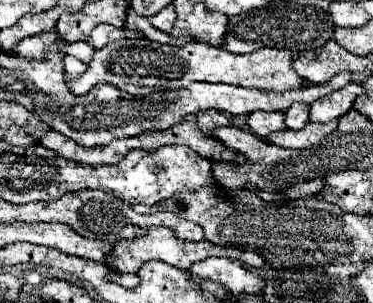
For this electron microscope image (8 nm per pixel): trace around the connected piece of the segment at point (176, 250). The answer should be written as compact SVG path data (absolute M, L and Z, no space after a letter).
M159 226L159 228L151 228L147 232L147 236L143 238L133 238L133 240L121 240L113 246L113 256L109 258L109 266L117 272L129 272L129 274L135 274L145 262L149 260L161 260L161 262L167 262L171 266L177 266L177 268L183 268L183 270L189 270L195 262L201 262L201 260L207 260L211 256L225 256L229 260L237 260L241 264L247 264L249 268L261 268L265 264L265 258L261 258L257 252L245 252L245 250L239 250L239 248L231 248L231 246L215 246L207 240L201 240L201 242L181 242L173 230L165 228L165 226Z

